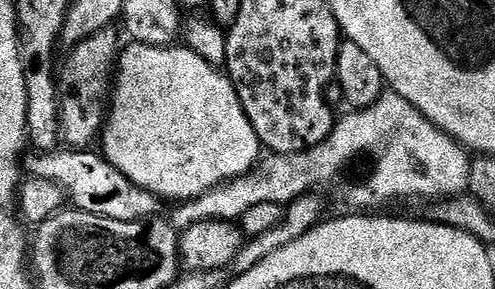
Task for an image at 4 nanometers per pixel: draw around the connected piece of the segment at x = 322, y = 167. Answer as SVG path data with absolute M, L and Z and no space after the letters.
M387 90L375 104L347 113L348 116L340 115L336 119L335 128L325 142L303 152L268 155L258 170L180 203L176 207L179 209L170 213L172 226L182 233L189 230L189 226L206 220L242 221L245 210L261 206L261 202L284 206L294 204L303 196L310 196L319 190L322 184L333 183L358 156L372 156L375 159L371 177L351 192L351 200L359 210L379 210L382 204L395 204L398 200L434 202L461 196L468 191L472 162L468 149L442 132L432 120L426 120L396 92Z

